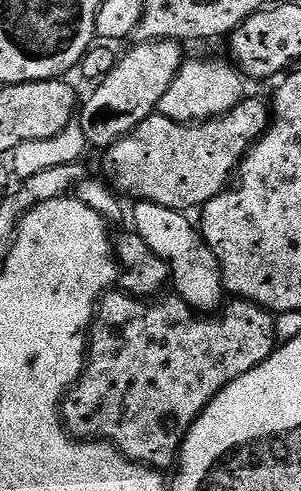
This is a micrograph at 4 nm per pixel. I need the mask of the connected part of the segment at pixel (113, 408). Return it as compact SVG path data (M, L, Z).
M110 291L103 296L102 300L98 302L93 324L90 326L85 368L82 370L78 382L62 398L62 408L60 410L62 424L65 425L66 432L71 437L79 441L105 441L106 444L119 449L127 459L136 462L137 465L144 465L159 471L175 468L178 454L182 451L182 444L188 435L188 431L196 423L200 414L208 407L208 403L212 403L214 396L220 391L224 391L224 387L228 387L228 383L240 379L240 375L248 375L248 371L252 371L252 367L260 367L260 363L264 363L264 359L271 357L276 348L276 340L274 341L275 314L271 313L269 309L261 309L253 301L234 299L221 310L220 315L199 316L184 299L177 295L164 296L159 296L157 299L143 299L141 297L131 297L123 291Z

